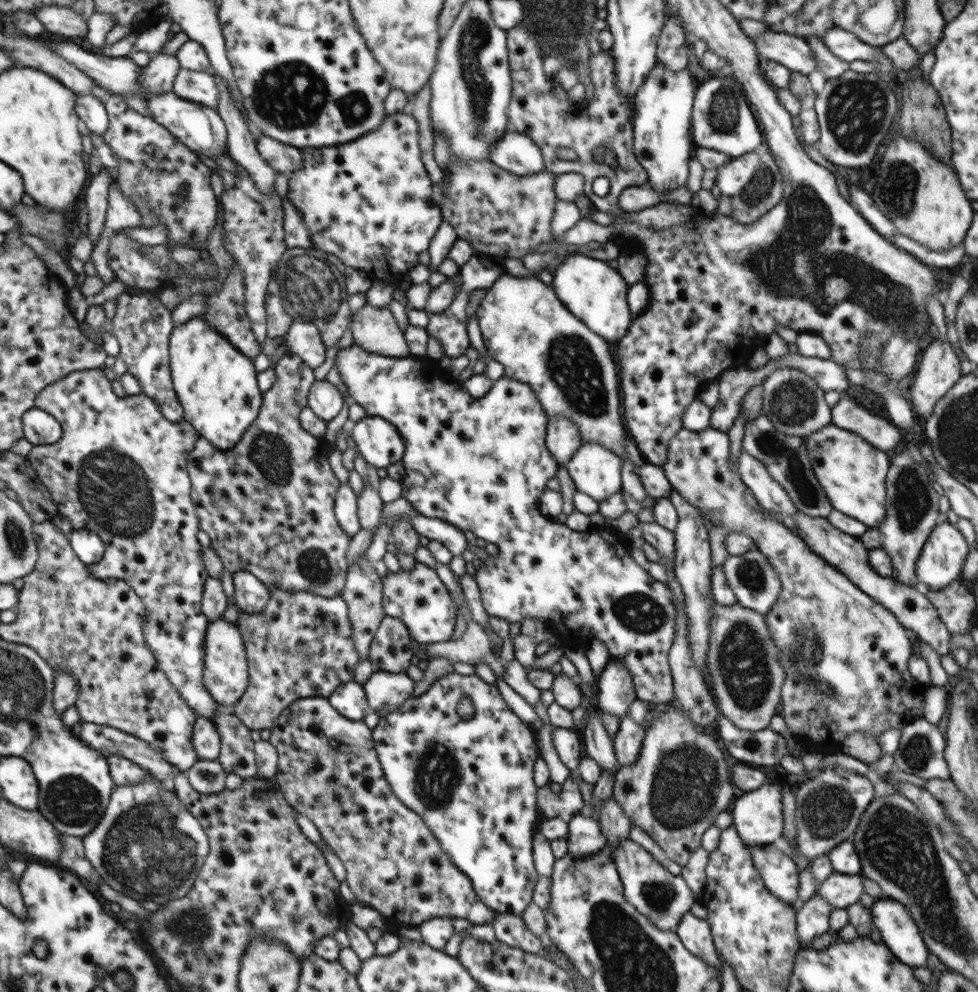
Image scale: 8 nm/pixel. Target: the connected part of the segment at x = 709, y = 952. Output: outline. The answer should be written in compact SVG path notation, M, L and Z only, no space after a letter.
M688 911L676 927L675 933L690 953L706 961L716 972L720 972L720 957L714 947L714 938L707 920L697 918Z

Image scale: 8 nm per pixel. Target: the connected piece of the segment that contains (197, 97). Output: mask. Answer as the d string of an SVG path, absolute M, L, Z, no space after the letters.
M181 68L175 76L172 92L183 100L208 106L218 112L218 95L215 78L207 70L200 72Z

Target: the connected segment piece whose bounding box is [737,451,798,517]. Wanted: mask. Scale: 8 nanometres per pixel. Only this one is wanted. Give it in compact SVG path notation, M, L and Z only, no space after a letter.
M741 452L737 473L762 509L790 517L798 514L790 494L772 479L768 468L749 453Z

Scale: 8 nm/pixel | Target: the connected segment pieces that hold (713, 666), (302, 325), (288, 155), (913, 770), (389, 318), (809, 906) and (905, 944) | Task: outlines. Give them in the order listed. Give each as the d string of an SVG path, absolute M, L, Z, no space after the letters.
M715 603L710 621L710 640L707 663L710 673L710 690L721 715L734 726L754 733L769 728L772 716L779 712L781 704L781 686L786 678L784 669L778 662L778 651L765 623L765 615L750 610L738 603L722 606Z
M293 321L284 340L288 350L295 352L310 368L324 364L327 348L313 322Z
M269 136L255 139L258 154L278 173L292 172L303 165L301 149L283 142L274 140Z
M922 716L905 724L900 737L899 747L893 754L895 768L928 781L951 778L944 756L947 742L938 726Z
M366 303L351 322L354 342L368 352L405 358L411 356L405 333L400 330L388 306L376 309Z
M817 890L806 903L799 903L796 911L798 941L801 947L830 932L829 916L833 909Z
M878 898L869 909L873 924L882 935L882 944L890 949L896 959L912 968L930 964L932 959L922 932L901 902Z

